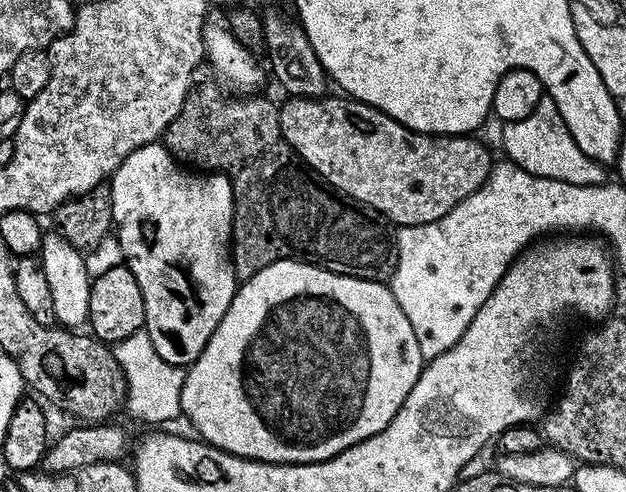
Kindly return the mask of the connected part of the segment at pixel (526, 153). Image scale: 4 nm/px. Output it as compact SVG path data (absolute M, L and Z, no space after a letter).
M543 95L530 117L522 117L522 121L503 124L504 151L509 160L517 163L526 173L546 177L554 181L566 181L570 185L600 185L605 182L605 168L595 163L578 145L574 145L574 137L570 137L570 129L566 129L566 121L562 121L562 113L558 113L558 105L549 95Z

